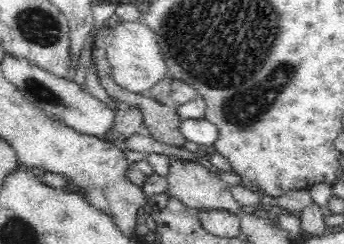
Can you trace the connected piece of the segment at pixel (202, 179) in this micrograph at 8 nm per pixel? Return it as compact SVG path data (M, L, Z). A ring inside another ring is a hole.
M170 156L167 193L196 210L221 208L241 217L244 205L238 203L231 188L217 175L198 163Z

